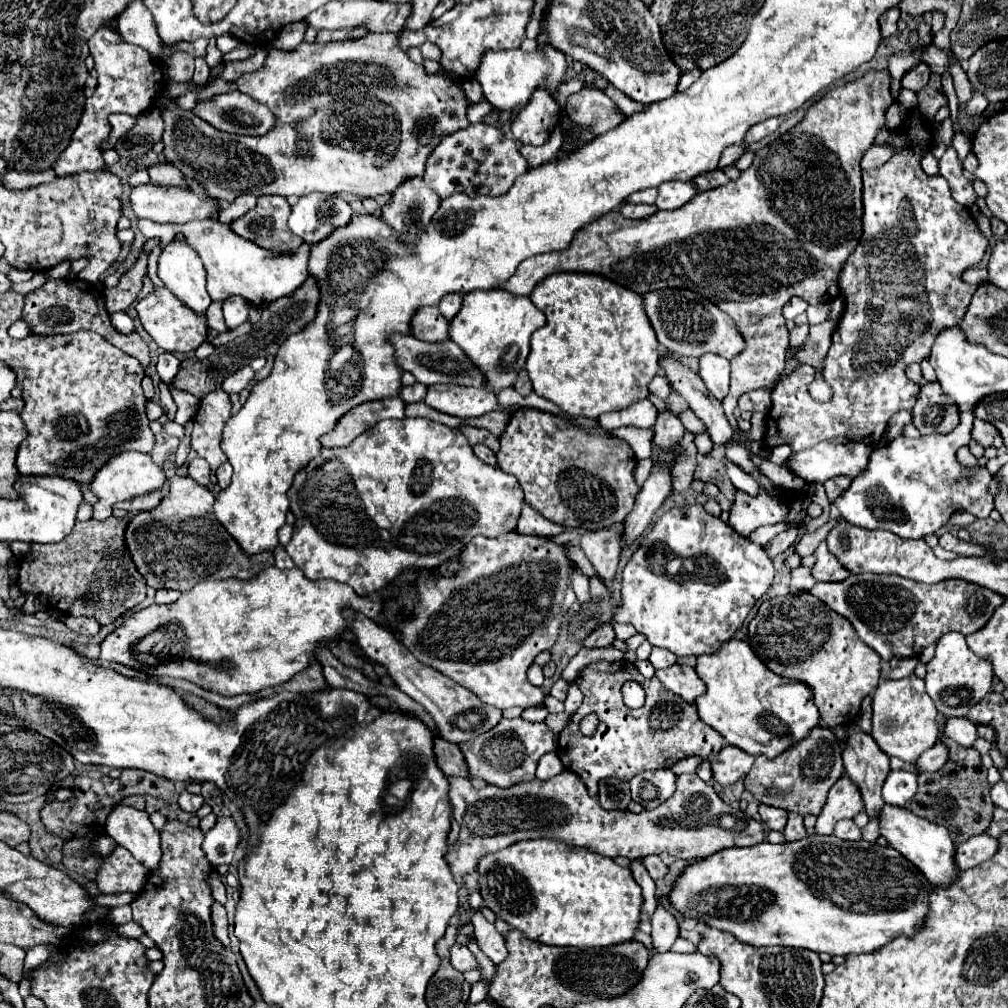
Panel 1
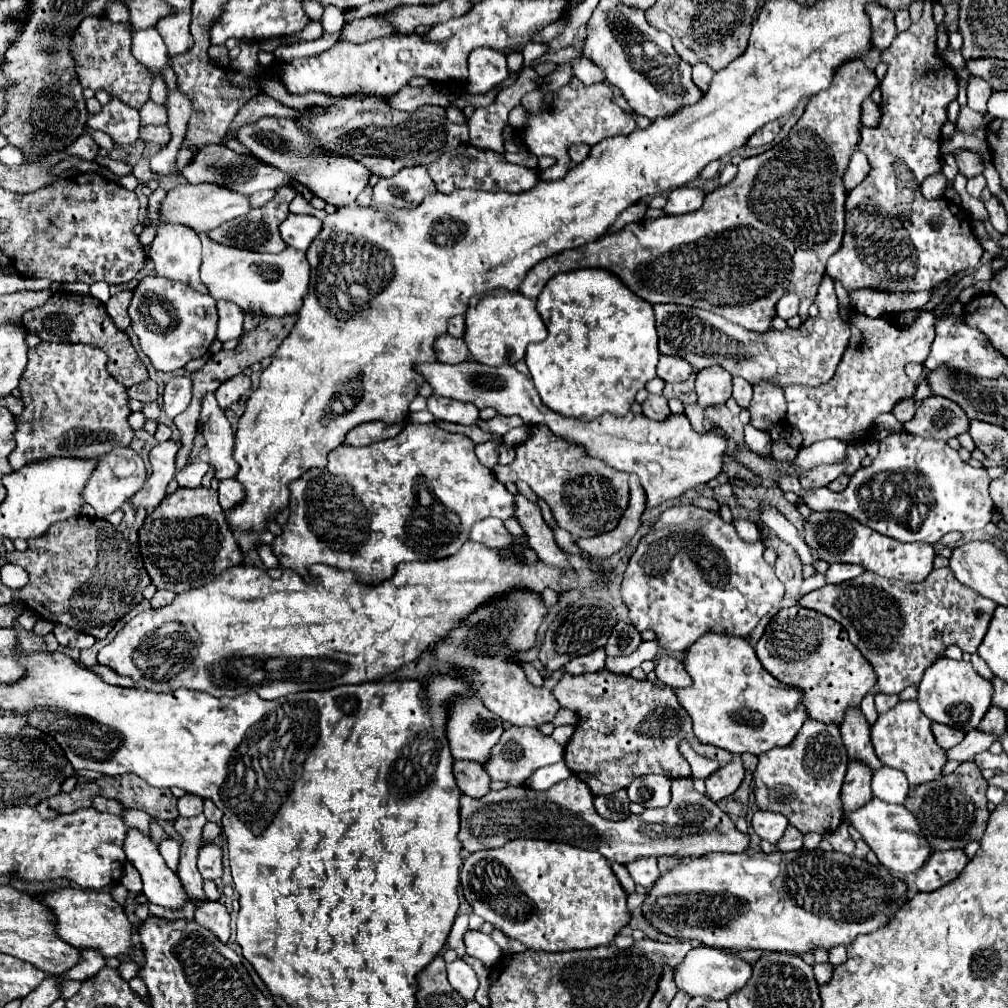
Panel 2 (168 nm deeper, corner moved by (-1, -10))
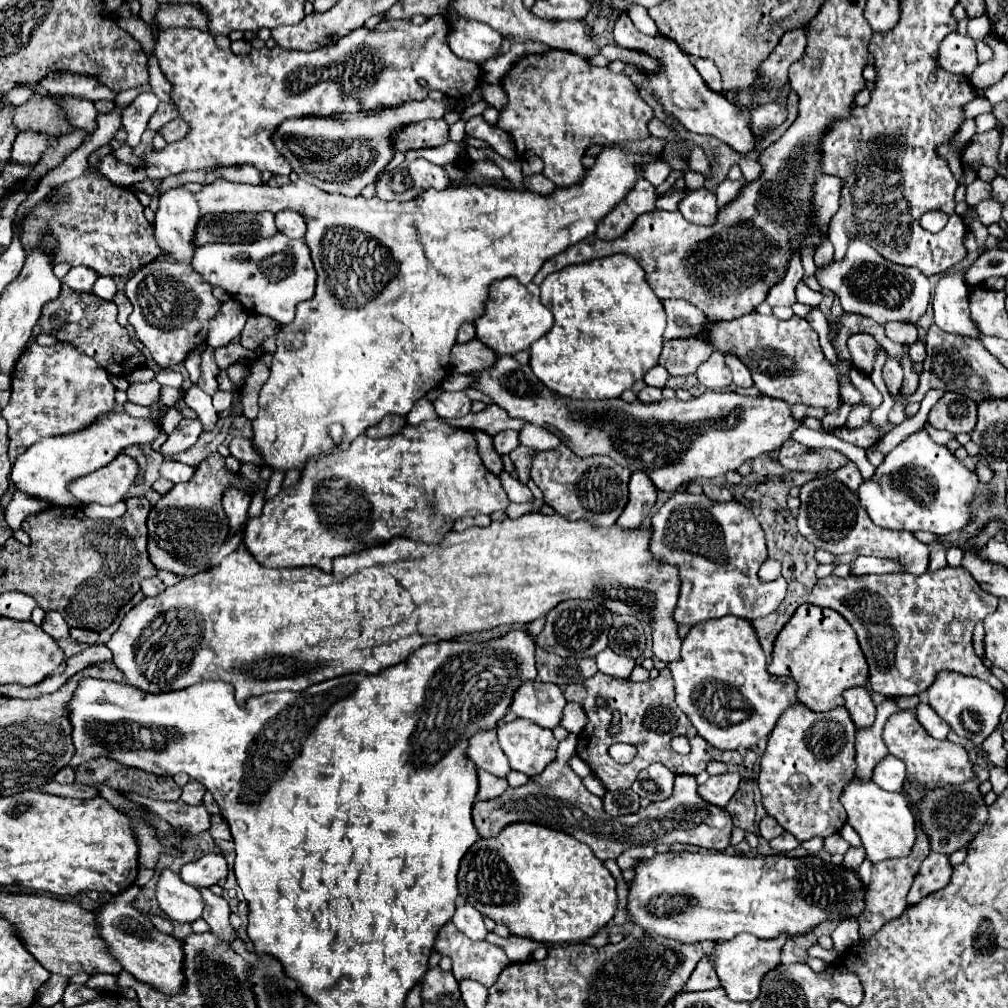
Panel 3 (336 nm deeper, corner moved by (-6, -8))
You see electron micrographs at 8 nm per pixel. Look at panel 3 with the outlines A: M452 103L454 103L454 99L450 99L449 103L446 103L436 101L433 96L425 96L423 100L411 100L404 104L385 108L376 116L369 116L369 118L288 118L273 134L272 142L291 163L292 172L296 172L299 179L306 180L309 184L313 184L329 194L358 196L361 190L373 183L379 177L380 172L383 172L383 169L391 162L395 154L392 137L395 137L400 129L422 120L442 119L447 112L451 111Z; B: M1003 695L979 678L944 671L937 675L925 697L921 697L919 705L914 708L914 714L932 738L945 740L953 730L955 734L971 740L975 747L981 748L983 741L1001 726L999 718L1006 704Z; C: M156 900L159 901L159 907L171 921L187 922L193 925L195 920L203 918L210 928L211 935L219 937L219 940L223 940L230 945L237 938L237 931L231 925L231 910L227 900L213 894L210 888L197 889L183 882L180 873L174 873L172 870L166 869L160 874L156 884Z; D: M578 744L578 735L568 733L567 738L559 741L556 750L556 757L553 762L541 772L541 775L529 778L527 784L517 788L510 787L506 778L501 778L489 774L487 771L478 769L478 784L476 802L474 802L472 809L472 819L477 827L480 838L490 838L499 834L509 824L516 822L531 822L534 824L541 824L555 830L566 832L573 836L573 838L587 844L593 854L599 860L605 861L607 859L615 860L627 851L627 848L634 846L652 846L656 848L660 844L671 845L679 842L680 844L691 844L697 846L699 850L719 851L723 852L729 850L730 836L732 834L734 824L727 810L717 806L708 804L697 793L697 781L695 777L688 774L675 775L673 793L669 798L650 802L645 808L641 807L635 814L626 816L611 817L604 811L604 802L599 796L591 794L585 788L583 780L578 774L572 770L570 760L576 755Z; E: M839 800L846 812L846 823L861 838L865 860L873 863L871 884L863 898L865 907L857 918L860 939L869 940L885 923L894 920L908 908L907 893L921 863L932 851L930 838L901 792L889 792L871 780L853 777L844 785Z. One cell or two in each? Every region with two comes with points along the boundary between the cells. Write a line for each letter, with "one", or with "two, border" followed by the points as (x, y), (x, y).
A: one
B: two, border (926, 697), (930, 707), (951, 730)
C: two, border (199, 889), (198, 891), (203, 900), (202, 917)
D: two, border (509, 787), (496, 797), (476, 801)
E: two, border (916, 818), (914, 828), (915, 839), (910, 851), (904, 856), (890, 857), (873, 863)

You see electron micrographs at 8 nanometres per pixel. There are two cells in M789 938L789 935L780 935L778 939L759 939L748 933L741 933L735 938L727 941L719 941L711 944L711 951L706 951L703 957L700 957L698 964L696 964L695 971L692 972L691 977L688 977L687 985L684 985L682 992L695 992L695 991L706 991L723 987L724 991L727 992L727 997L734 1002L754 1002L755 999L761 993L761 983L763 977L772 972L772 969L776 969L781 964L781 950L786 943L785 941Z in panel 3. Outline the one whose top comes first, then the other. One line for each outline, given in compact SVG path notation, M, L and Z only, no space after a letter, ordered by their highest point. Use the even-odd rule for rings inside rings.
M741 933L727 941L711 944L714 955L716 976L721 987L727 992L727 997L734 1002L754 1002L761 993L763 977L781 964L781 950L789 935L780 935L778 939L759 939L748 933Z
M706 951L696 964L695 971L688 977L687 985L682 992L706 991L721 987L719 978L716 976L714 955Z

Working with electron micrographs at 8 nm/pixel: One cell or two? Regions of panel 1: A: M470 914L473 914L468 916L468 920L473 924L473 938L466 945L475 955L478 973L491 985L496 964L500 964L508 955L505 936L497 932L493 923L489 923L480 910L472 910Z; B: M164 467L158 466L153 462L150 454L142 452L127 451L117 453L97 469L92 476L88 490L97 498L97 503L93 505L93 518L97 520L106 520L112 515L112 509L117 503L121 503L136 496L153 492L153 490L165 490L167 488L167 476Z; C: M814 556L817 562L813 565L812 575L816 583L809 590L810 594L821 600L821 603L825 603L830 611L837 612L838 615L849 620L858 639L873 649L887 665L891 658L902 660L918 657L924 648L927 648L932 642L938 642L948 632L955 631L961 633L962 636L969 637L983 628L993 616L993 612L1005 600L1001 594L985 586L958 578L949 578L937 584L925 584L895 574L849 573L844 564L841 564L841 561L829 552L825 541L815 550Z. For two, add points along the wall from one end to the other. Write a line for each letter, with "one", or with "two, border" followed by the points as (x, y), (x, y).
A: two, border (473, 938), (478, 948), (495, 965)
B: one
C: two, border (850, 573), (847, 577), (838, 581), (816, 582)

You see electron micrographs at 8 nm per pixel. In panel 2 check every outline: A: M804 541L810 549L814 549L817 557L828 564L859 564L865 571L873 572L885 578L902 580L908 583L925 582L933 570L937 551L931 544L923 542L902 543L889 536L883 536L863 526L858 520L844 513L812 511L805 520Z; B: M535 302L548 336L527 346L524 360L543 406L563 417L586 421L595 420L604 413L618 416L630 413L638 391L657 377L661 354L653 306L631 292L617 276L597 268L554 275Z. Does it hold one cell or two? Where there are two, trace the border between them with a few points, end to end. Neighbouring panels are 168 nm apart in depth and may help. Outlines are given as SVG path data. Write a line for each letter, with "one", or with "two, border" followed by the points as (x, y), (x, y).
A: one
B: one

